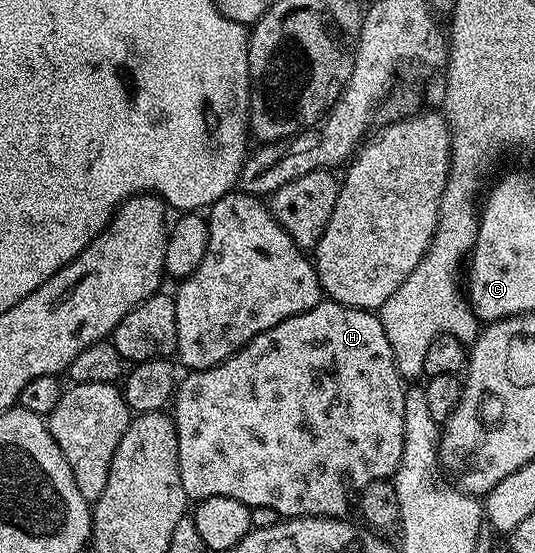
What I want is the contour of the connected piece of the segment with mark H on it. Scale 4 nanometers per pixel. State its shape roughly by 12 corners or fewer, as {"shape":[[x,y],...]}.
{"shape":[[331,299],[174,394],[178,471],[281,518],[391,478],[404,390]]}

